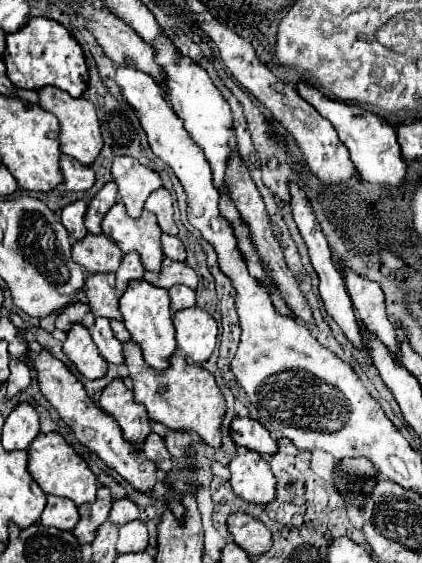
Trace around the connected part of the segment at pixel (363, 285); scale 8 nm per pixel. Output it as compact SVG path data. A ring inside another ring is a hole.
M346 273L346 289L352 297L354 309L358 311L358 319L364 329L374 335L378 341L388 345L392 357L400 359L400 343L396 339L396 327L388 321L384 311L384 293L378 283L362 279L360 275Z

